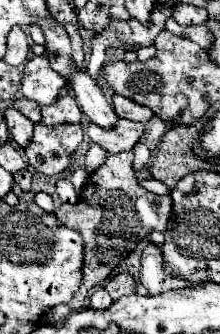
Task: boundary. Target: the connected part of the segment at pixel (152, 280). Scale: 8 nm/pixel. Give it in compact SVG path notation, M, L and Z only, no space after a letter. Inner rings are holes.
M146 242L144 250L142 250L142 268L140 268L140 282L142 286L156 296L158 292L166 292L166 290L180 290L180 288L188 288L188 282L182 280L180 276L168 274L164 270L164 258L162 258L162 250L160 246Z

